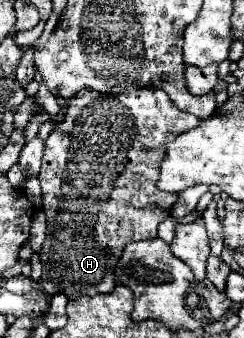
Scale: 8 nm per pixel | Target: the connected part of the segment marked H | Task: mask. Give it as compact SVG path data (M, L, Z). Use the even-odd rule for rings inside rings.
M138 88L118 96L80 92L76 100L66 102L66 120L56 124L48 136L38 174L42 184L42 208L48 220L46 240L40 250L40 284L48 296L66 294L72 300L80 294L94 296L112 292L116 286L112 268L124 246L130 240L156 238L158 224L170 216L170 206L176 200L176 194L156 188L156 164L160 164L164 144L180 136L180 132L196 128L196 124L200 124L200 120L180 112L160 88Z

